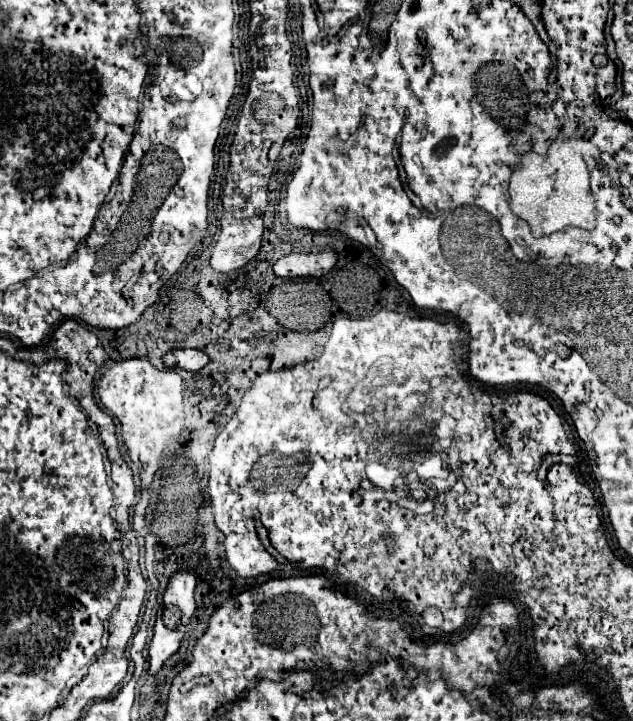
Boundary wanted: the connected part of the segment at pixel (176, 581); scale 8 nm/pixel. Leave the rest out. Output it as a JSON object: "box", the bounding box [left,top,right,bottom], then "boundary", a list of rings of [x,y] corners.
{"box":[164,569,196,611],"boundary":[[[182,569],[178,571],[170,583],[168,589],[164,591],[164,607],[172,605],[180,611],[188,611],[188,607],[192,607],[192,611],[196,609],[194,605],[194,587],[196,587],[196,575],[190,569]]]}

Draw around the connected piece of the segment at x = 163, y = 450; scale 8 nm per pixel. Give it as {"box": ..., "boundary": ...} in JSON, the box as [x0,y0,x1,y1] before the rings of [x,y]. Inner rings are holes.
{"box":[98,359,184,493],"boundary":[[[126,359],[110,367],[100,377],[98,395],[104,407],[114,413],[122,423],[122,437],[130,459],[140,463],[140,481],[144,483],[144,493],[154,487],[154,475],[160,469],[160,459],[172,451],[184,433],[184,407],[182,407],[184,381],[173,370],[156,369],[150,361]]]}

